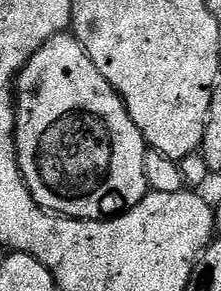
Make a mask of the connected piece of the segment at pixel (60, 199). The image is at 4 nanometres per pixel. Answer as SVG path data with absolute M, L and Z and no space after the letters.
M65 32L46 40L38 52L24 65L24 70L16 79L16 151L20 161L20 171L34 196L34 200L44 210L50 210L53 214L63 214L65 218L82 218L86 222L98 222L116 217L117 214L124 214L135 206L150 193L148 181L146 180L146 152L149 145L145 142L138 124L130 120L130 112L126 104L120 99L116 89L108 83L106 76L94 68L94 60L82 48L82 44L76 39L75 34Z

